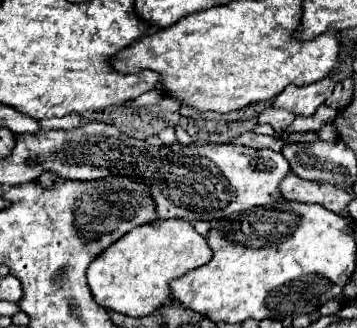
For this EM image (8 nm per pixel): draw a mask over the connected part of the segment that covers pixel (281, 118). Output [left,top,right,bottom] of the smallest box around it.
[258,107,294,131]

